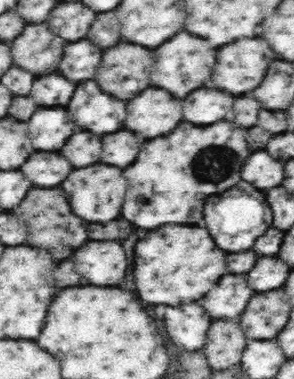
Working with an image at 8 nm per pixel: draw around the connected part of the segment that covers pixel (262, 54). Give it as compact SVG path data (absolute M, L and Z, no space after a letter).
M262 38L236 40L218 50L212 82L230 94L250 92L260 86L270 62L276 58Z

